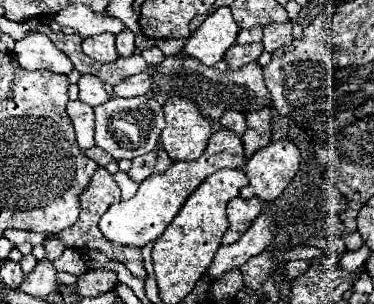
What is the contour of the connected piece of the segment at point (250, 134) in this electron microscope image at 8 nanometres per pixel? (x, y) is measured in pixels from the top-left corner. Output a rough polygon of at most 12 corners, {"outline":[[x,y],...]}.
{"outline":[[270,109],[246,113],[246,159],[272,141]]}

